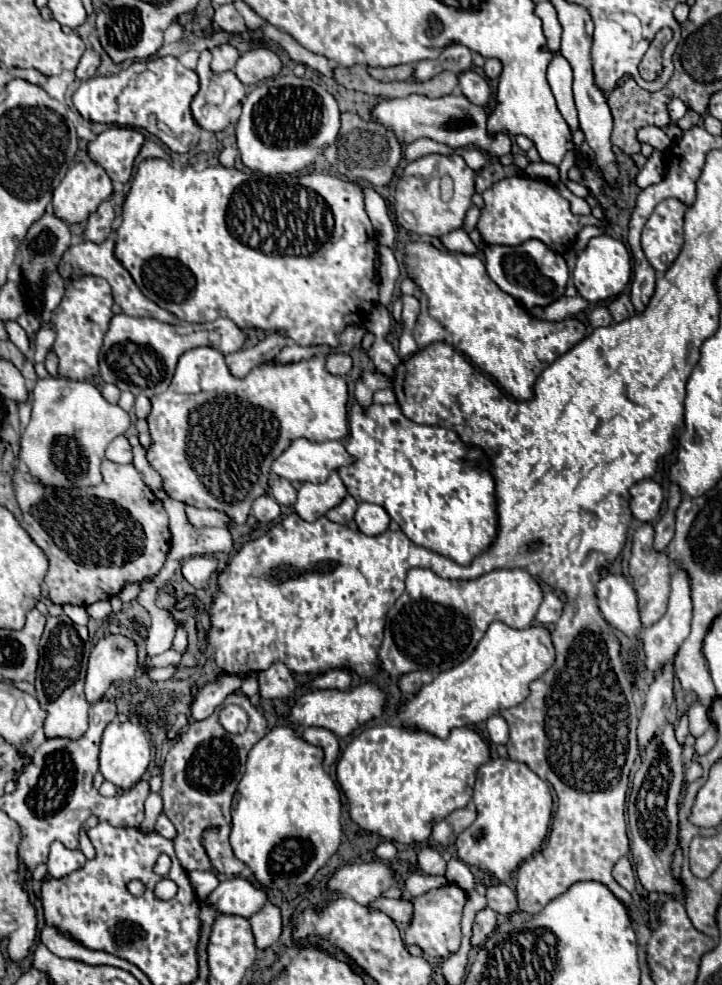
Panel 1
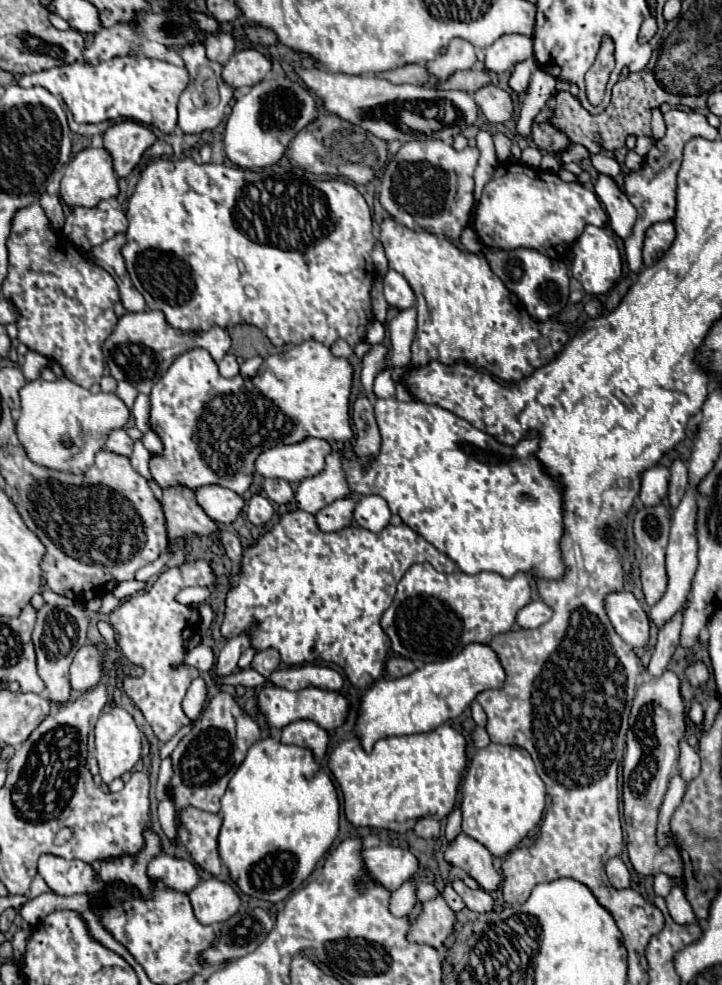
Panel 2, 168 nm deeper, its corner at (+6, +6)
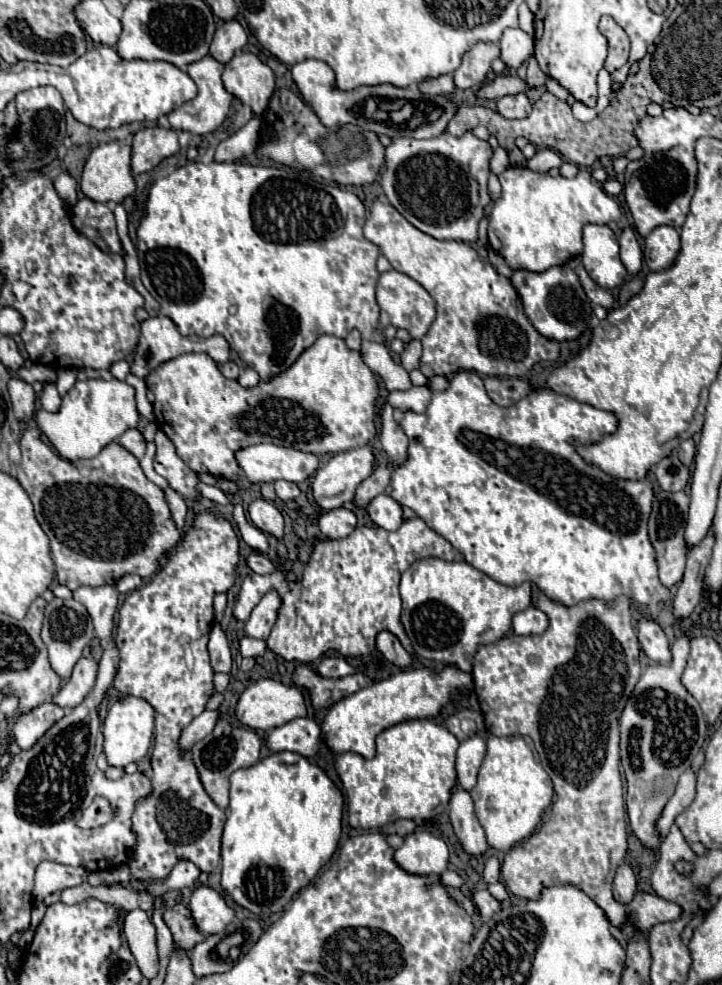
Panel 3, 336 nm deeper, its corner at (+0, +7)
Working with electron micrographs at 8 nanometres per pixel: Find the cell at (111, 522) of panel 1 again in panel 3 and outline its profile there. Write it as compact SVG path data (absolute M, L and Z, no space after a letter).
M31 427L21 437L21 461L15 465L15 471L15 479L27 491L37 521L51 541L57 581L71 591L83 585L113 585L127 573L141 575L143 579L151 577L157 571L161 557L181 541L181 533L175 529L163 491L143 475L139 461L117 443L109 443L93 459L71 463L63 461L55 449L45 443L43 433L37 427Z

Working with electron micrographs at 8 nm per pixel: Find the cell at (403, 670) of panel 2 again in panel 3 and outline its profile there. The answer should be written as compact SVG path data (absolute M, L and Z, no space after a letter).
M387 631L377 635L377 649L379 653L395 667L407 669L411 665L411 655L401 647L401 643Z

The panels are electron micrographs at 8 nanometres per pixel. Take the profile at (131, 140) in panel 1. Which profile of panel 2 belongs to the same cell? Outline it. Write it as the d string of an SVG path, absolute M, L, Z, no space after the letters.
M127 120L111 126L103 134L103 140L105 140L105 148L113 158L115 174L129 176L131 170L139 164L145 150L153 146L157 136L147 126Z

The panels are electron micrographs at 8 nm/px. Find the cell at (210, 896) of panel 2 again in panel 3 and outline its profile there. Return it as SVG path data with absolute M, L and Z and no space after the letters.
M199 885L193 891L189 909L197 927L207 935L221 933L221 929L225 929L225 925L229 925L235 917L235 911L227 905L225 897L209 885Z

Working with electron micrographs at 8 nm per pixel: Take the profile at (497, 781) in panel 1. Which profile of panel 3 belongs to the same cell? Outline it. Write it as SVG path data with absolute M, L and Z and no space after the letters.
M489 735L487 753L471 797L475 803L475 815L485 829L487 843L497 851L509 851L535 833L541 815L553 801L553 785L535 751L523 741L523 737Z

